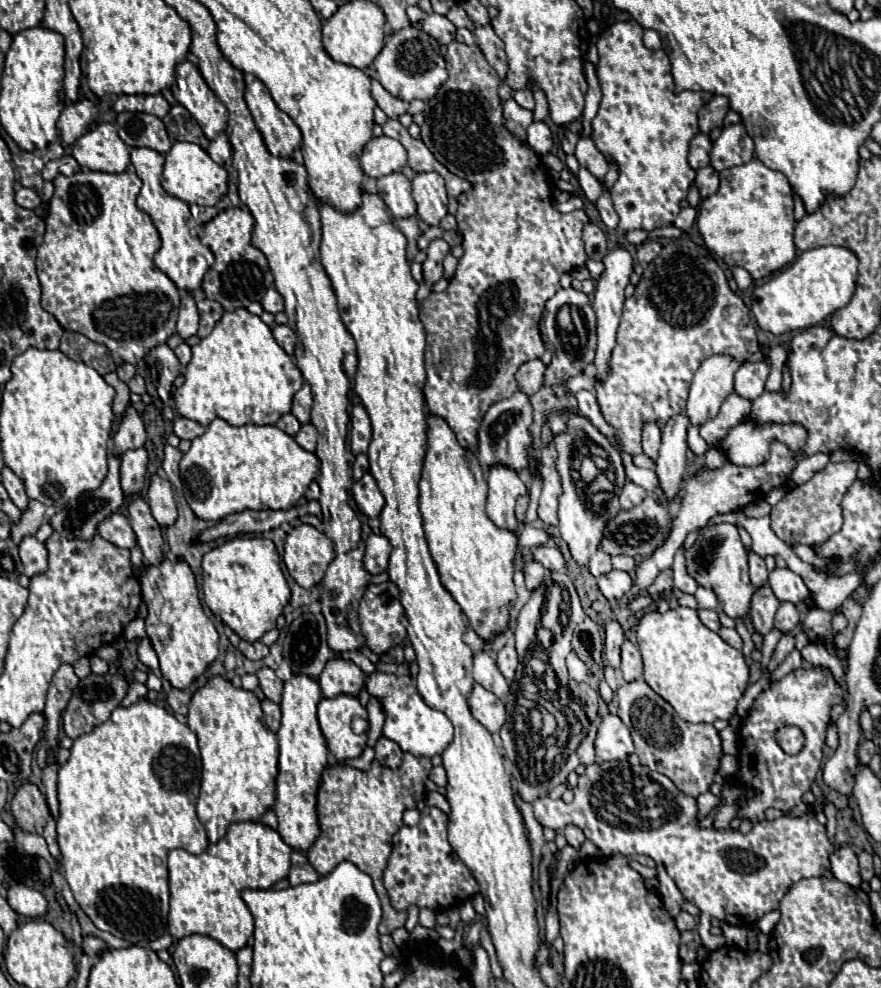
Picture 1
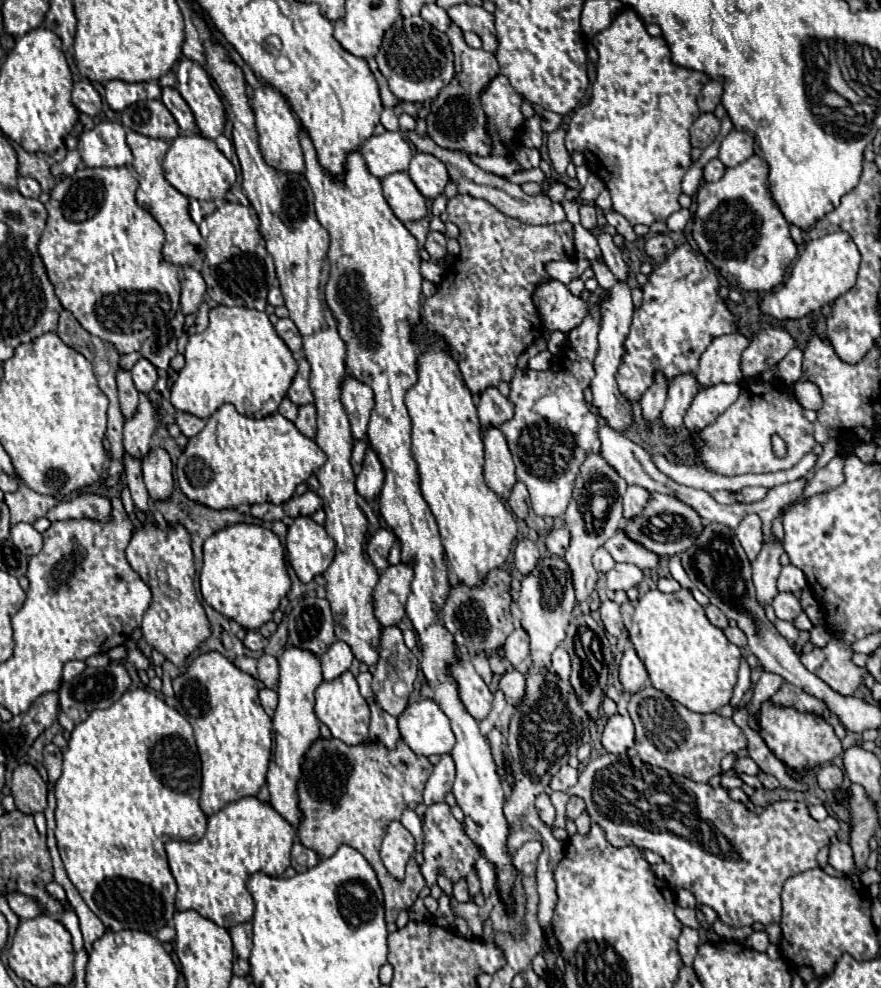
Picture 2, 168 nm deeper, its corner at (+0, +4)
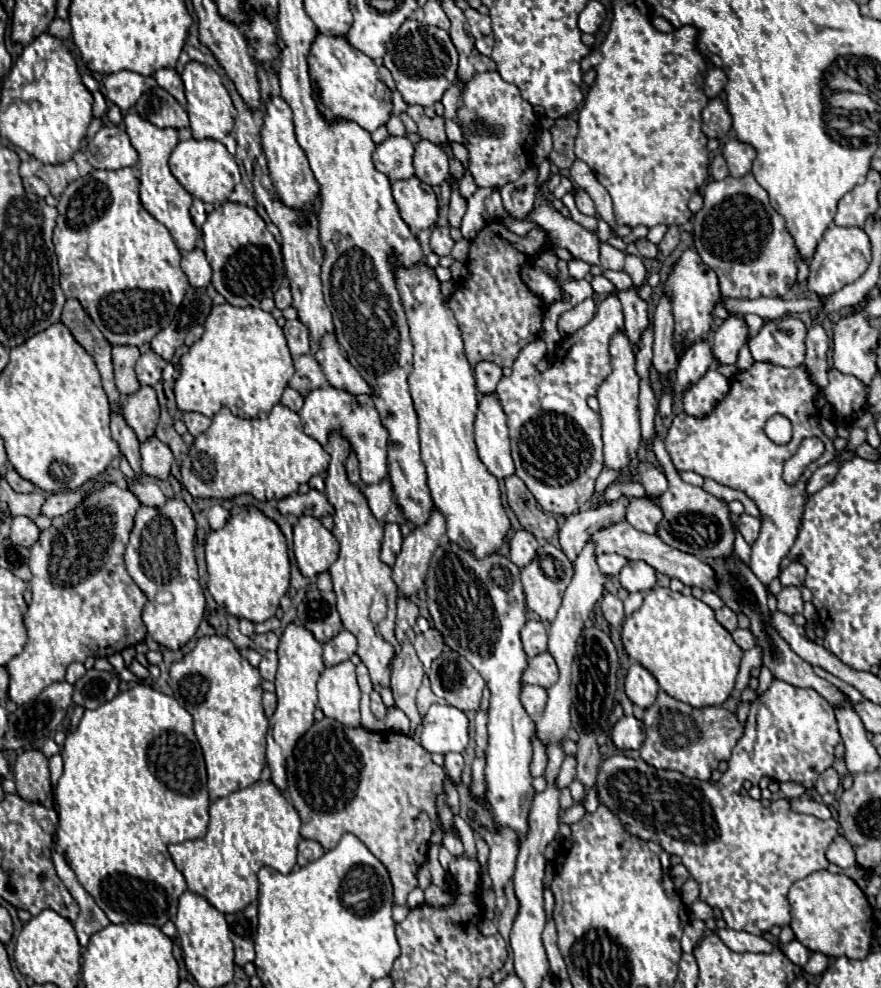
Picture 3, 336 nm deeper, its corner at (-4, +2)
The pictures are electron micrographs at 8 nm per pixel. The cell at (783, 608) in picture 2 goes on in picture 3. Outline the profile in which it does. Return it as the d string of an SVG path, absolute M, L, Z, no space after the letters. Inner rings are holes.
M784 586L782 592L776 596L776 600L778 600L778 610L788 614L788 616L794 616L794 614L802 612L804 602L802 602L798 586Z

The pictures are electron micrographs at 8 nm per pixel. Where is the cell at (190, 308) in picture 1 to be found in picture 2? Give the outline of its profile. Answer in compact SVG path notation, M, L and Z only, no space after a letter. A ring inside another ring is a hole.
M184 266L180 284L182 284L182 298L180 298L182 314L196 314L204 300L204 292L206 292L206 284L202 280L200 270L192 266Z

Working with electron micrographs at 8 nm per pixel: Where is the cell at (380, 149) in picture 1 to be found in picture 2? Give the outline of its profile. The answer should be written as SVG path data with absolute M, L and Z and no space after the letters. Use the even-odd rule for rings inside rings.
M378 124L374 128L374 134L380 134L380 136L370 136L360 146L360 154L364 156L370 174L374 174L376 178L384 178L394 172L404 172L408 170L408 164L412 160L412 148L402 138L402 134L384 132L384 130L386 128Z

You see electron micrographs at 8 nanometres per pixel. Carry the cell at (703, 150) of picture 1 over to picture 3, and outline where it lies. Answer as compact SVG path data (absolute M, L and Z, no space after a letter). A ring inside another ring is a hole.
M712 98L702 110L702 130L708 138L724 138L730 130L732 118L720 98Z

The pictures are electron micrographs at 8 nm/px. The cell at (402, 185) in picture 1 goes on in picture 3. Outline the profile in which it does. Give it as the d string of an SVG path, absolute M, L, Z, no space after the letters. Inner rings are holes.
M416 176L408 180L392 182L396 204L402 212L402 220L410 228L432 228L438 218L438 198L432 186L424 184Z

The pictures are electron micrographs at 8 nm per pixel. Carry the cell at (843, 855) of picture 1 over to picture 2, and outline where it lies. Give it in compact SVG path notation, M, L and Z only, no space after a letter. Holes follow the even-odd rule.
M832 842L830 844L830 860L828 860L828 864L832 868L836 868L838 872L846 874L846 876L856 874L854 854L852 854L850 844L846 844L846 842Z

